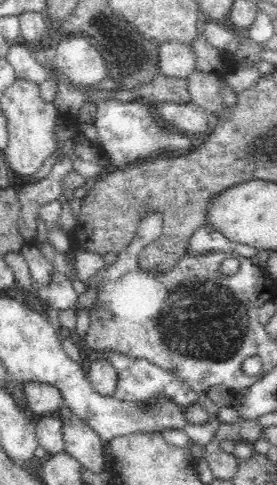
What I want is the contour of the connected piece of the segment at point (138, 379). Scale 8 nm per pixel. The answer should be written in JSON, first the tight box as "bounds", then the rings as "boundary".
{"bounds":[103,350,198,411],"boundary":[[[104,350],[103,352],[103,359],[109,361],[117,371],[116,399],[143,403],[158,395],[163,395],[178,403],[178,406],[184,411],[193,403],[198,403],[198,392],[194,391],[187,383],[180,381],[176,374],[164,371],[161,367],[145,359],[134,359],[112,350]]]}

